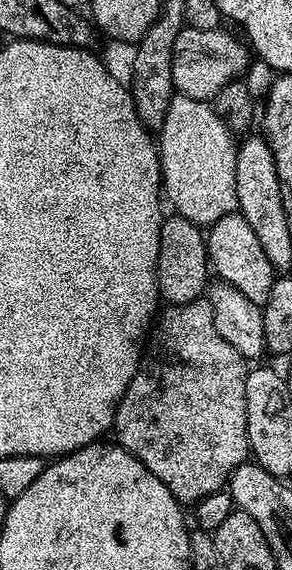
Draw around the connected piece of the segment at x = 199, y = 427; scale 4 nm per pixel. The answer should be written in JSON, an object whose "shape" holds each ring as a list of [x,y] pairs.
{"shape":[[[200,298],[188,304],[172,304],[164,307],[162,312],[154,325],[153,331],[150,333],[149,339],[146,341],[145,351],[141,357],[140,366],[135,371],[135,377],[123,391],[119,408],[115,412],[113,436],[119,447],[126,450],[129,454],[133,454],[153,475],[161,478],[161,482],[165,482],[165,486],[175,495],[176,500],[184,505],[188,504],[187,506],[191,506],[201,498],[220,491],[228,483],[231,472],[248,459],[249,438],[247,437],[245,378],[249,371],[249,364],[241,354],[237,354],[237,350],[233,350],[233,346],[229,346],[229,342],[225,342],[225,338],[221,338],[221,334],[217,334],[217,326],[213,326],[213,310],[211,309],[211,303],[207,299]]]}

